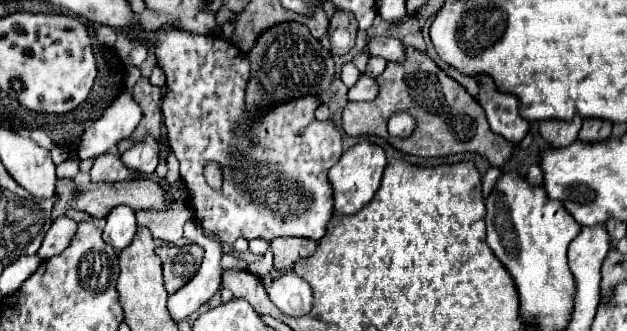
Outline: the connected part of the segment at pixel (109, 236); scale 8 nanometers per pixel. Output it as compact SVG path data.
M119 205L107 215L107 225L103 229L103 241L115 247L117 251L121 251L131 243L131 239L135 237L135 231L137 231L135 211L131 207Z

